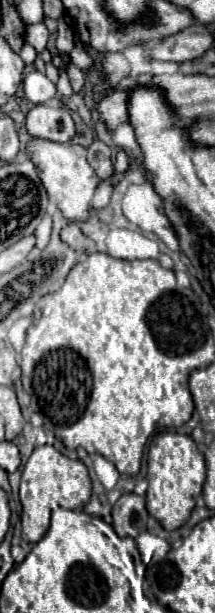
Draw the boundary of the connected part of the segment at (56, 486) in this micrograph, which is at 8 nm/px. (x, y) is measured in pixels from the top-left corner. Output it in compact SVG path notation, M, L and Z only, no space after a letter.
M40 446L28 458L22 470L20 482L20 502L22 502L22 538L30 544L36 544L48 530L52 506L64 506L70 510L82 510L90 500L92 484L86 466L80 460L70 460L54 446Z

